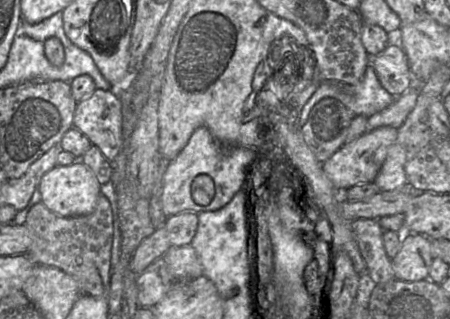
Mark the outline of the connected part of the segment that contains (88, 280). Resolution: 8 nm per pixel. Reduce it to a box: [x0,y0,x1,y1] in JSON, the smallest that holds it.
[25,194,113,296]

